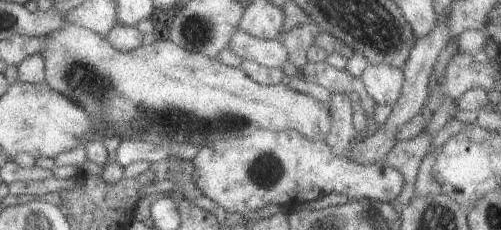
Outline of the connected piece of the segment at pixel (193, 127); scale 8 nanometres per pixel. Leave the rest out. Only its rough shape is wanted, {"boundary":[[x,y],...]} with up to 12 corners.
{"boundary":[[45,35],[44,83],[108,135],[203,148],[328,105],[159,39]]}

